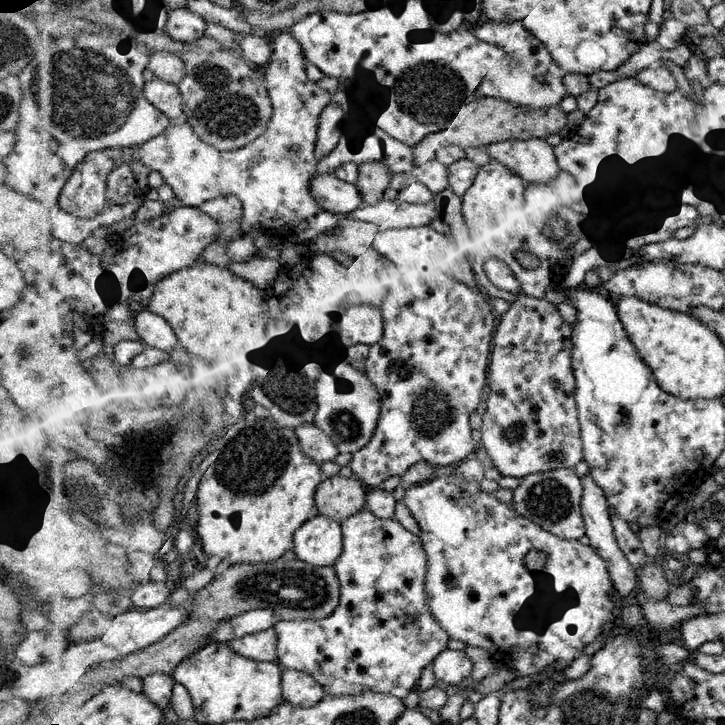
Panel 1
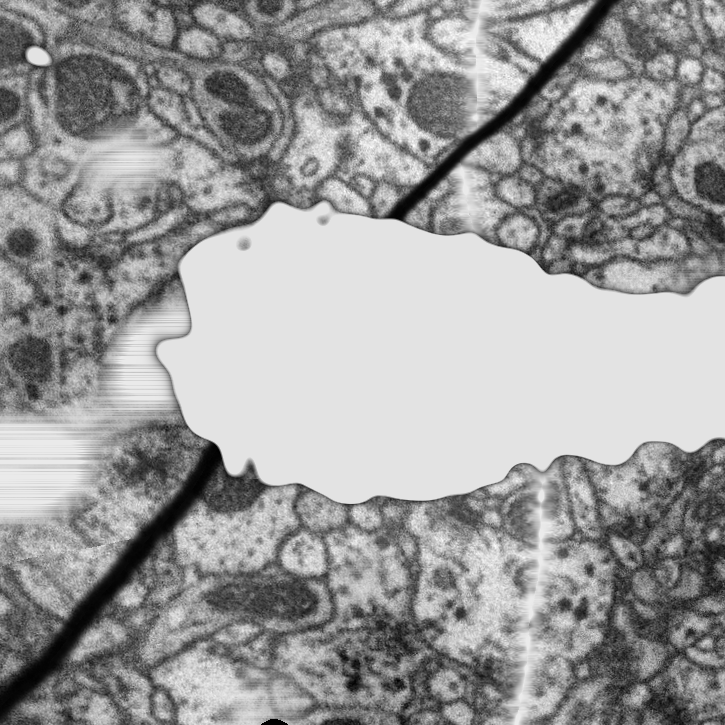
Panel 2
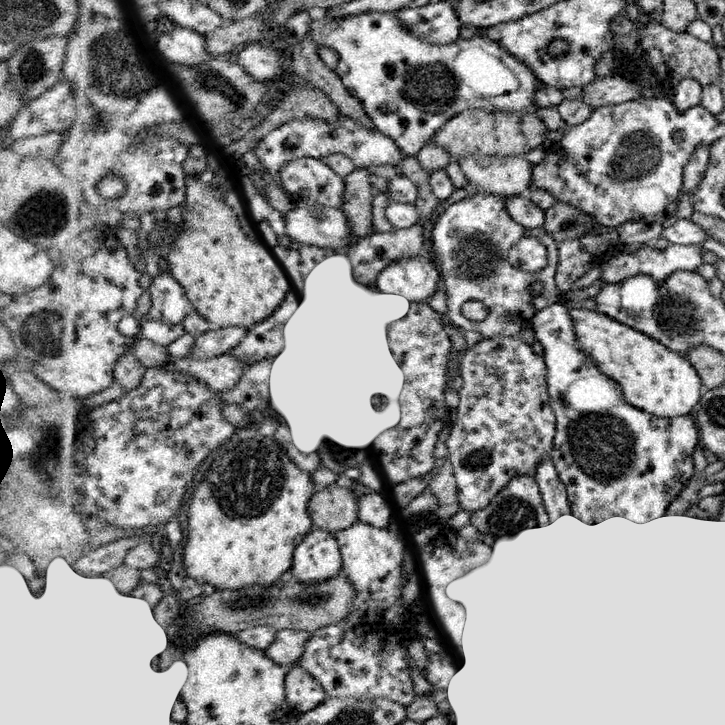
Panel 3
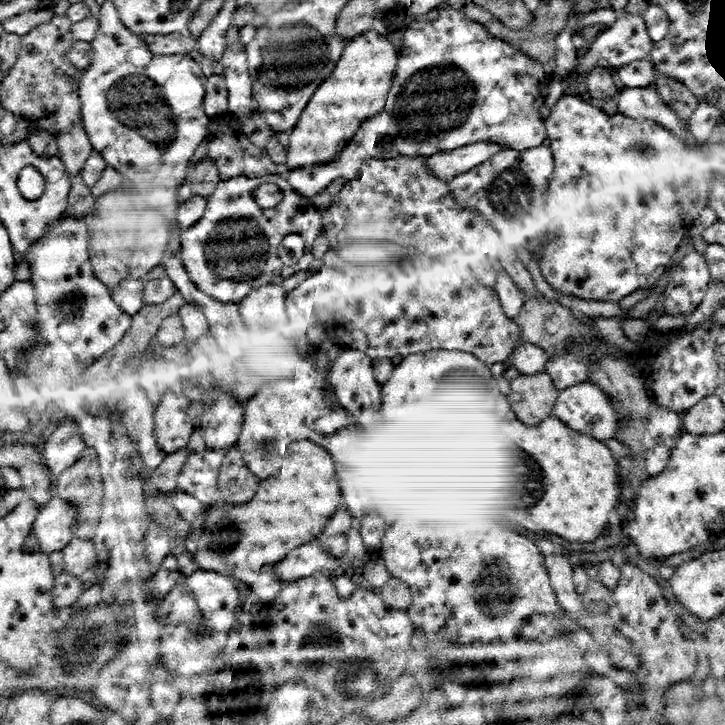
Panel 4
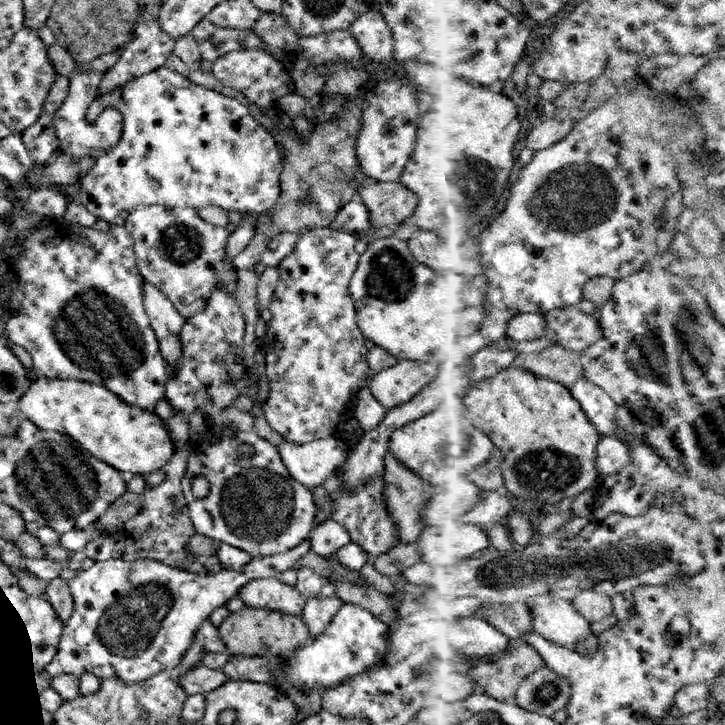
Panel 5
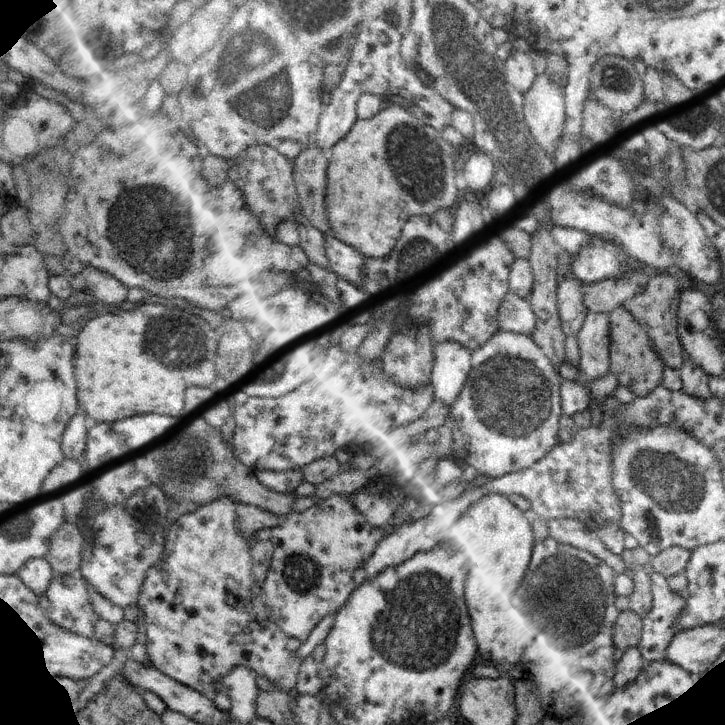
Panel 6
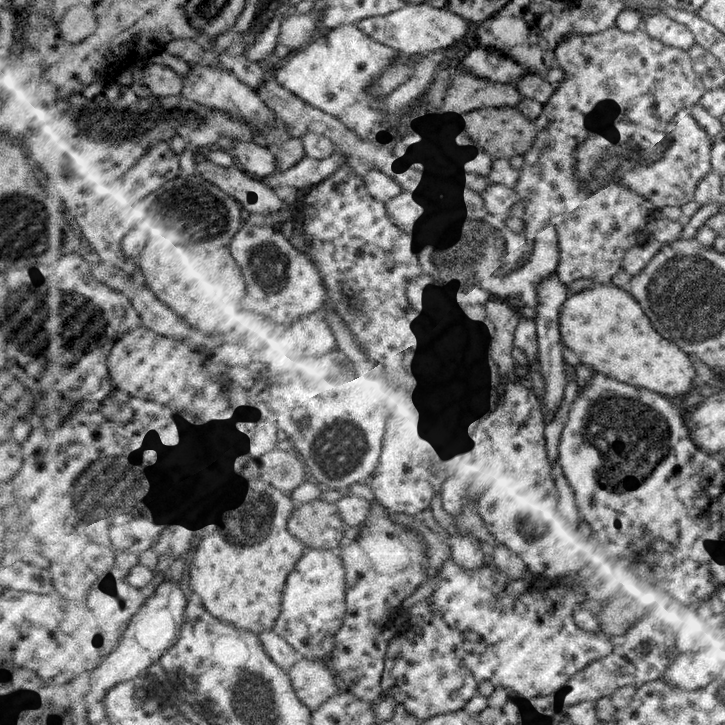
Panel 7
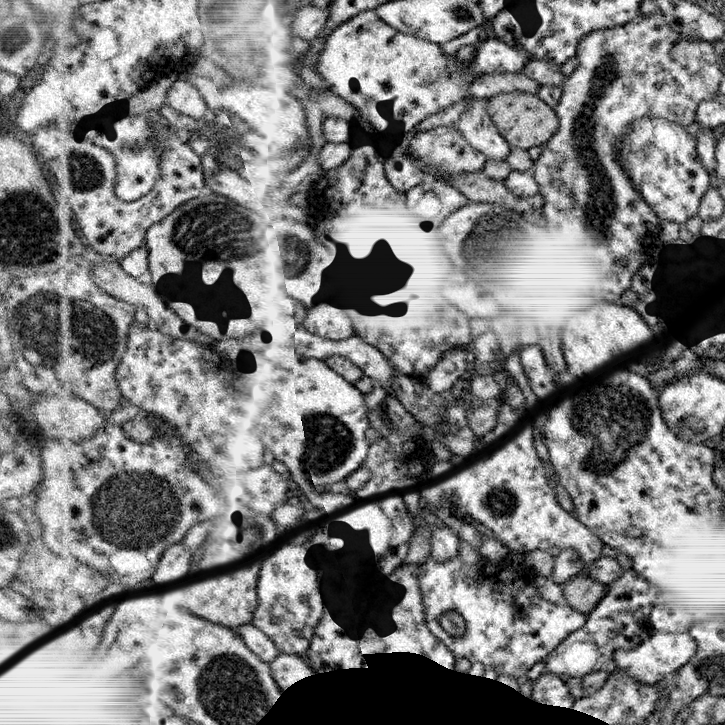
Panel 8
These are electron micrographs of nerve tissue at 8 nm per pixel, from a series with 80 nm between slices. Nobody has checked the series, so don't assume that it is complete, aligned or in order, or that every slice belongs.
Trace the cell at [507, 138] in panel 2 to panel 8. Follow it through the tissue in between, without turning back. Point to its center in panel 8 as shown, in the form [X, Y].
[476, 125]

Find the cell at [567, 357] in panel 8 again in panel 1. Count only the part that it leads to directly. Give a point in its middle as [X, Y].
[689, 360]

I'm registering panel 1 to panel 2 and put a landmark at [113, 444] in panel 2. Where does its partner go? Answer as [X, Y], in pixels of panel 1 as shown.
[107, 425]

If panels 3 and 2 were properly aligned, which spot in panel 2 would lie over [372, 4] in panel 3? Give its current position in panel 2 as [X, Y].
[382, 20]

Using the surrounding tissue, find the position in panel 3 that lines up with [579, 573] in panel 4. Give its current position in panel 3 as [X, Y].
[143, 558]

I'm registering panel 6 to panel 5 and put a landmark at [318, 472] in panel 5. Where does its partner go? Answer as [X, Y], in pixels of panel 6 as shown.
[458, 344]

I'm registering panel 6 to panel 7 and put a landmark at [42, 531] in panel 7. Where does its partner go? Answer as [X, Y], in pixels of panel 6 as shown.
[76, 185]

